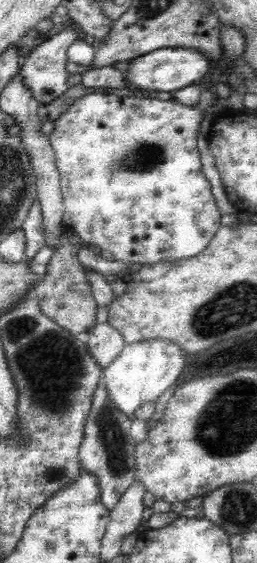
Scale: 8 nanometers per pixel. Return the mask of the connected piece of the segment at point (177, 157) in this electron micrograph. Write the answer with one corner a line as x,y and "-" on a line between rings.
223,67
215,69
214,73
201,83
201,100
193,108
187,108
186,105
179,102
173,103
170,99
146,98
141,95
135,97
119,96
115,92
109,95
92,93
75,100
65,112
54,120
52,122
53,128
48,135
50,145
53,147
56,156
56,167
60,177
63,227
75,232
78,238
80,238
81,243
90,245
91,247
98,247
99,252
107,250
107,252
115,255
117,261
126,264
142,262
145,265
150,265
162,262
163,259
185,259
195,256
200,250
203,250
211,242
211,239
221,226
221,216
212,195
210,183
205,179
201,170
200,154
196,147
196,130
199,129
203,120
203,110
205,110
205,107
210,105
213,100
219,99
217,95
209,93
205,87
211,82
221,81
219,80
221,72
223,72

